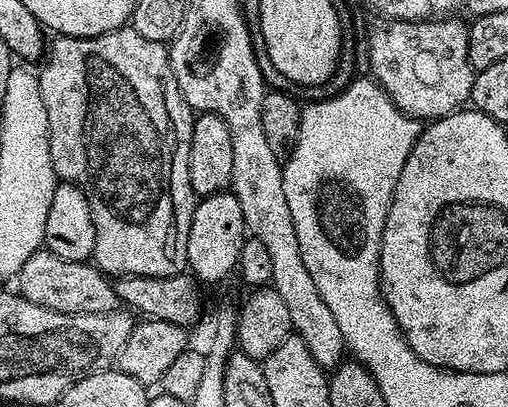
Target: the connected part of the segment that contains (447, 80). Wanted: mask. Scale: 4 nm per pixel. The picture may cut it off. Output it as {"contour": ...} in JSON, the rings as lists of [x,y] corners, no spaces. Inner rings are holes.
{"contour":[[[464,19],[390,20],[382,25],[369,36],[369,64],[373,67],[371,76],[404,116],[409,116],[414,122],[432,122],[450,116],[464,105],[461,103],[469,100],[475,73],[469,64],[469,29]]]}

